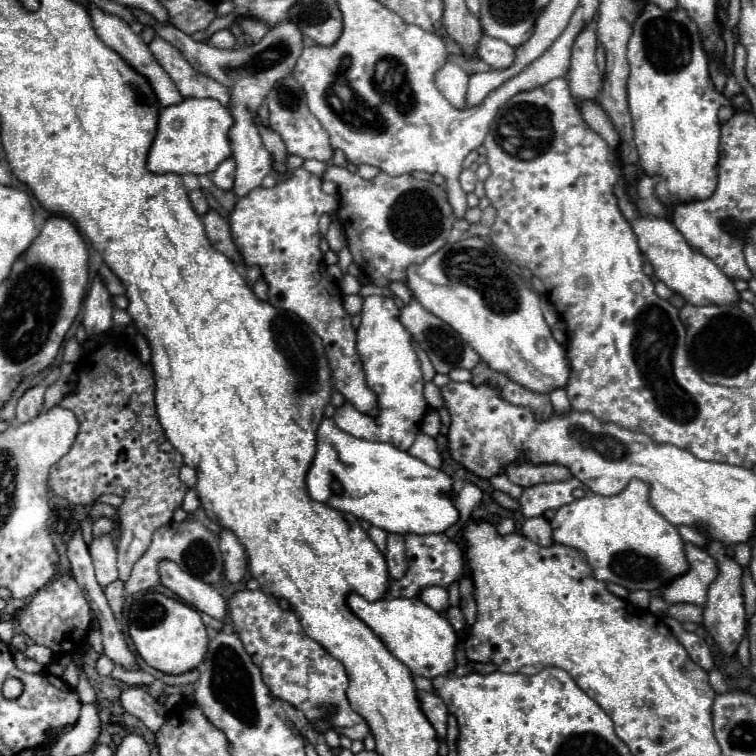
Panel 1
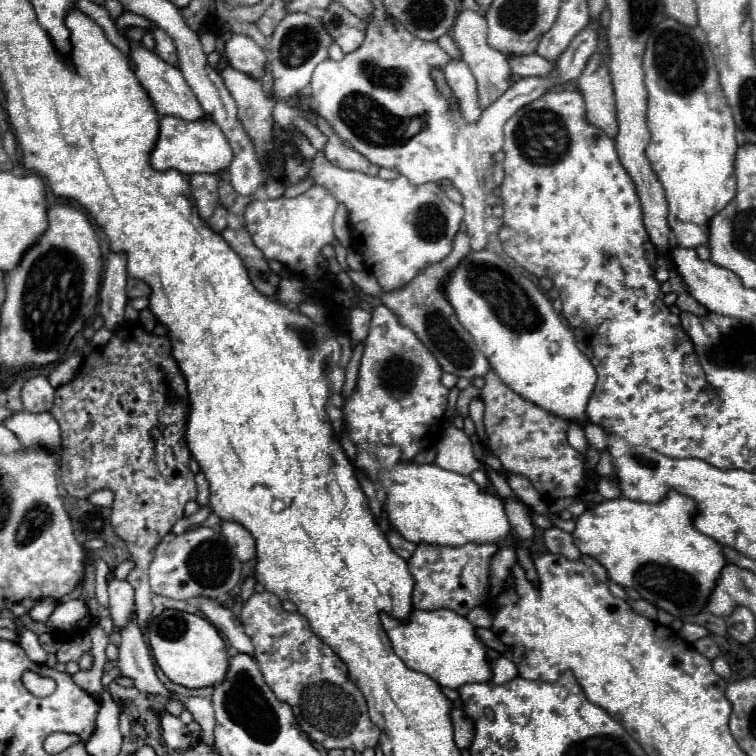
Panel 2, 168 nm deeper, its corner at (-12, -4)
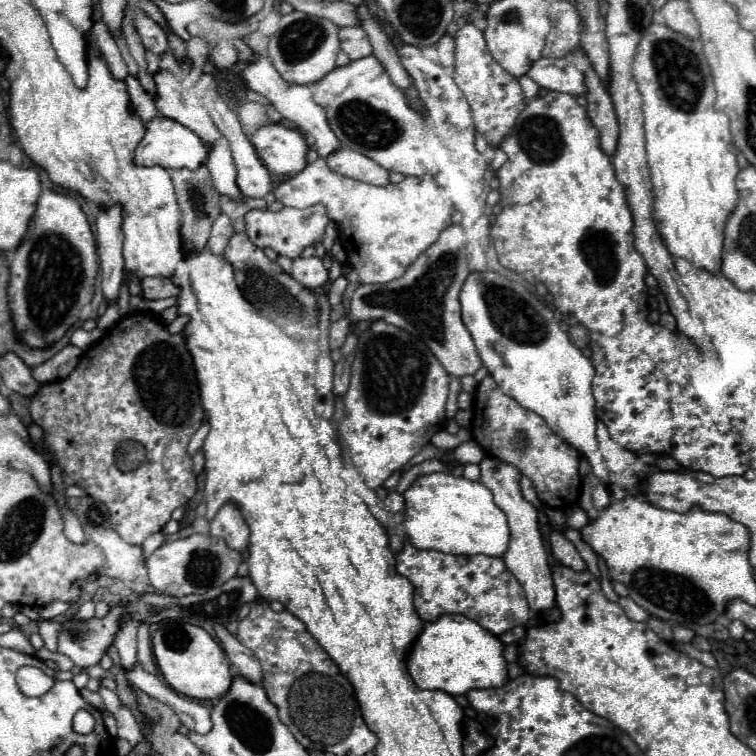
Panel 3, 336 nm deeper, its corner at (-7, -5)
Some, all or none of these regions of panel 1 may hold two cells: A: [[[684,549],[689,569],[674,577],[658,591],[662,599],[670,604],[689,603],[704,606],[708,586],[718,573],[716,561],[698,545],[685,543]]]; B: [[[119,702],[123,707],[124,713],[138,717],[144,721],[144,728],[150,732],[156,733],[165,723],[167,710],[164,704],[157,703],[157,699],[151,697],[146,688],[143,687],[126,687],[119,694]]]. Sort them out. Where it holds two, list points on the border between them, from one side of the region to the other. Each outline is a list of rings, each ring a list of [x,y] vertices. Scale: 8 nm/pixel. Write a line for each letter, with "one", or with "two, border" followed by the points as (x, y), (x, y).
A: one
B: one

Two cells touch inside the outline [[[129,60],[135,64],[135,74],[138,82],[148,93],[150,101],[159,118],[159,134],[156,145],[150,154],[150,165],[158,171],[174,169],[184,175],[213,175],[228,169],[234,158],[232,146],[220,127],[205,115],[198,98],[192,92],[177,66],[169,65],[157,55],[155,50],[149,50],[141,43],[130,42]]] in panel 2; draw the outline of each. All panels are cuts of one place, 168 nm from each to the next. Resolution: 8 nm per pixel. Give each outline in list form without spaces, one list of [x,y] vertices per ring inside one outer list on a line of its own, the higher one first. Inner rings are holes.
[[[130,42],[129,60],[135,64],[135,74],[138,82],[148,93],[150,101],[159,116],[174,116],[184,121],[198,121],[205,117],[204,110],[198,102],[198,98],[192,92],[184,79],[184,75],[177,66],[169,65],[157,55],[155,50],[149,50],[141,43]]]
[[[208,115],[198,121],[184,121],[174,116],[159,118],[159,134],[150,154],[150,165],[153,169],[158,171],[174,169],[184,175],[206,173],[217,175],[228,169],[233,158],[232,146],[229,145],[220,127]]]

